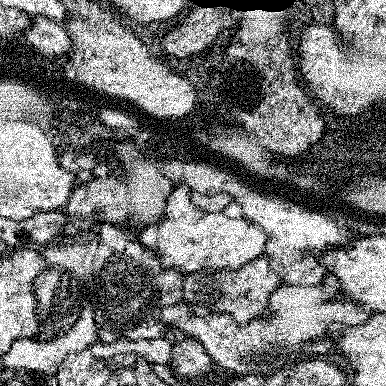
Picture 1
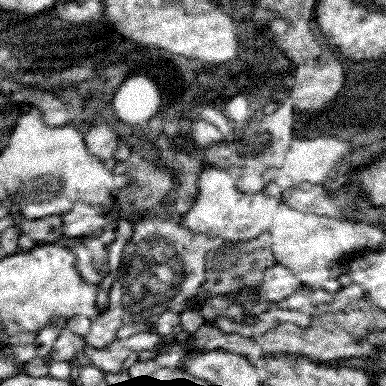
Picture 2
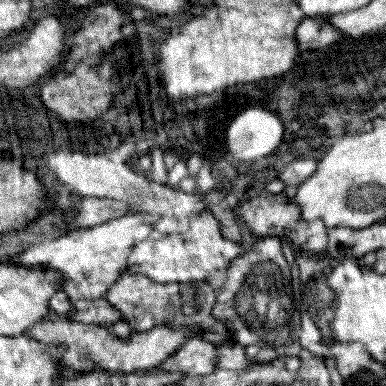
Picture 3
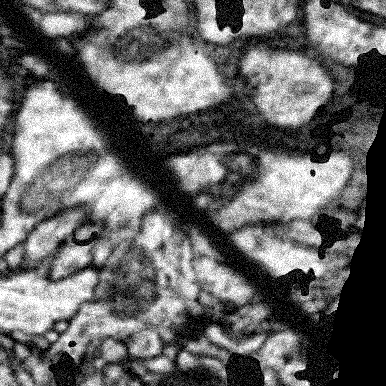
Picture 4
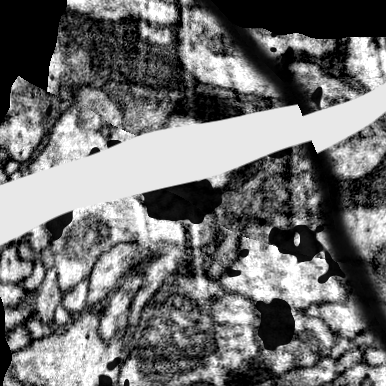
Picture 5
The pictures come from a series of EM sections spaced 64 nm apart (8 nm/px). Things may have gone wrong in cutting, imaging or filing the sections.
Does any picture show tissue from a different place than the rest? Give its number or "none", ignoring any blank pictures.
none

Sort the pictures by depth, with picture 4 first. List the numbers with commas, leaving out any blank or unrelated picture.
4, 5, 2, 3, 1

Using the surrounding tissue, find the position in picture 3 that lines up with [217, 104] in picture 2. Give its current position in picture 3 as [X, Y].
[178, 156]

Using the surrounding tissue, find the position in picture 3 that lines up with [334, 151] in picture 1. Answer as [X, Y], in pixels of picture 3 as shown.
[35, 117]

